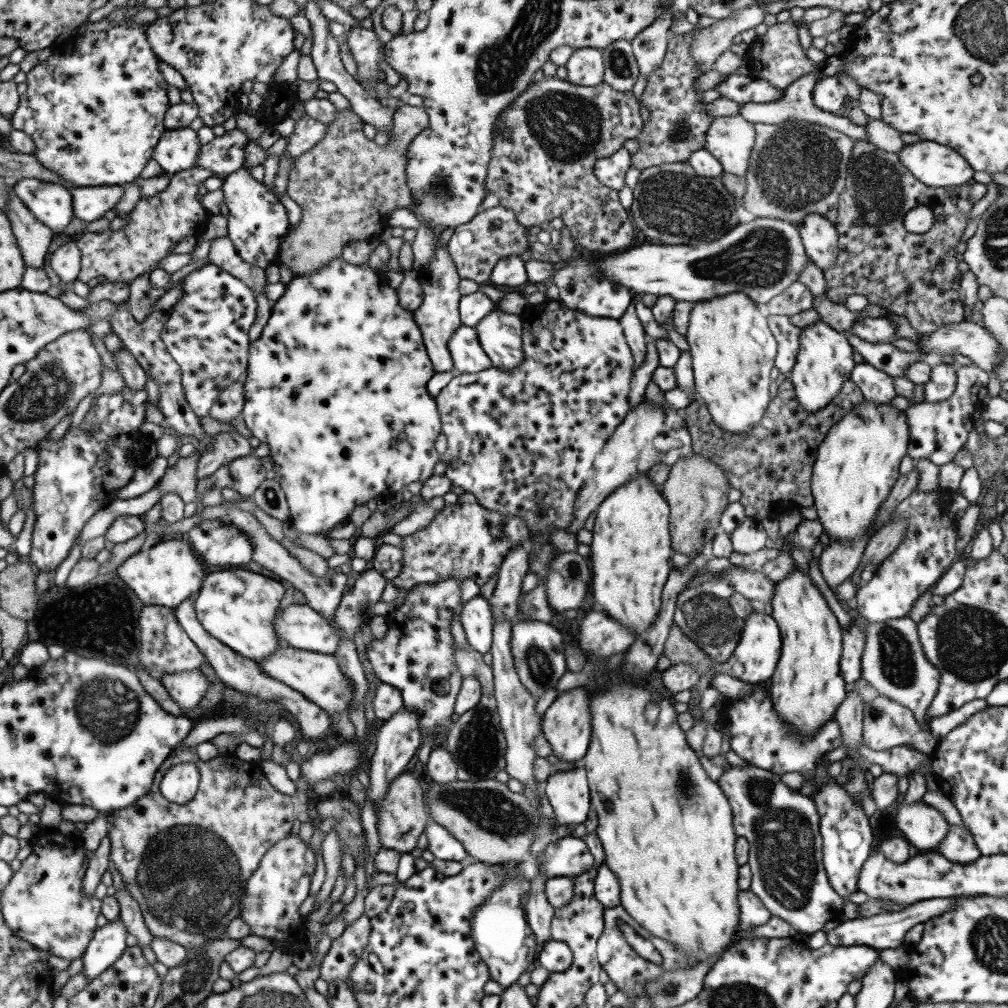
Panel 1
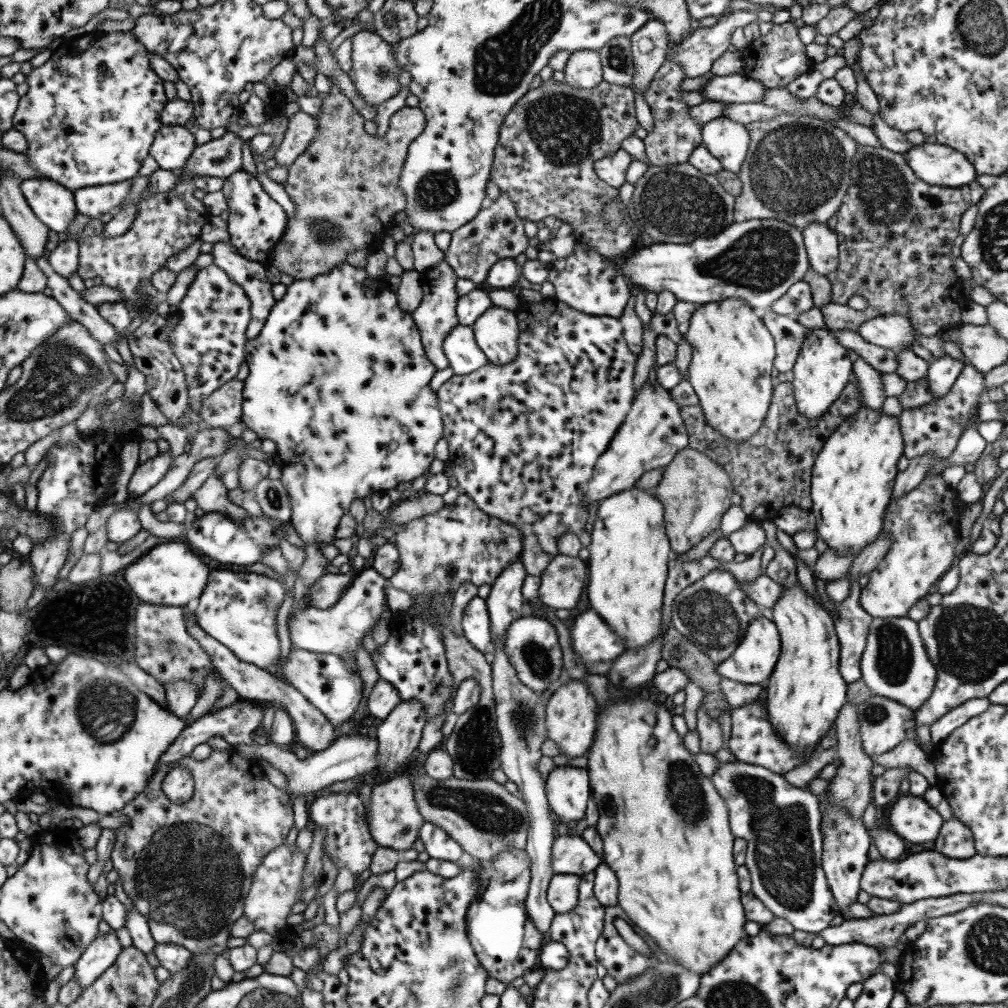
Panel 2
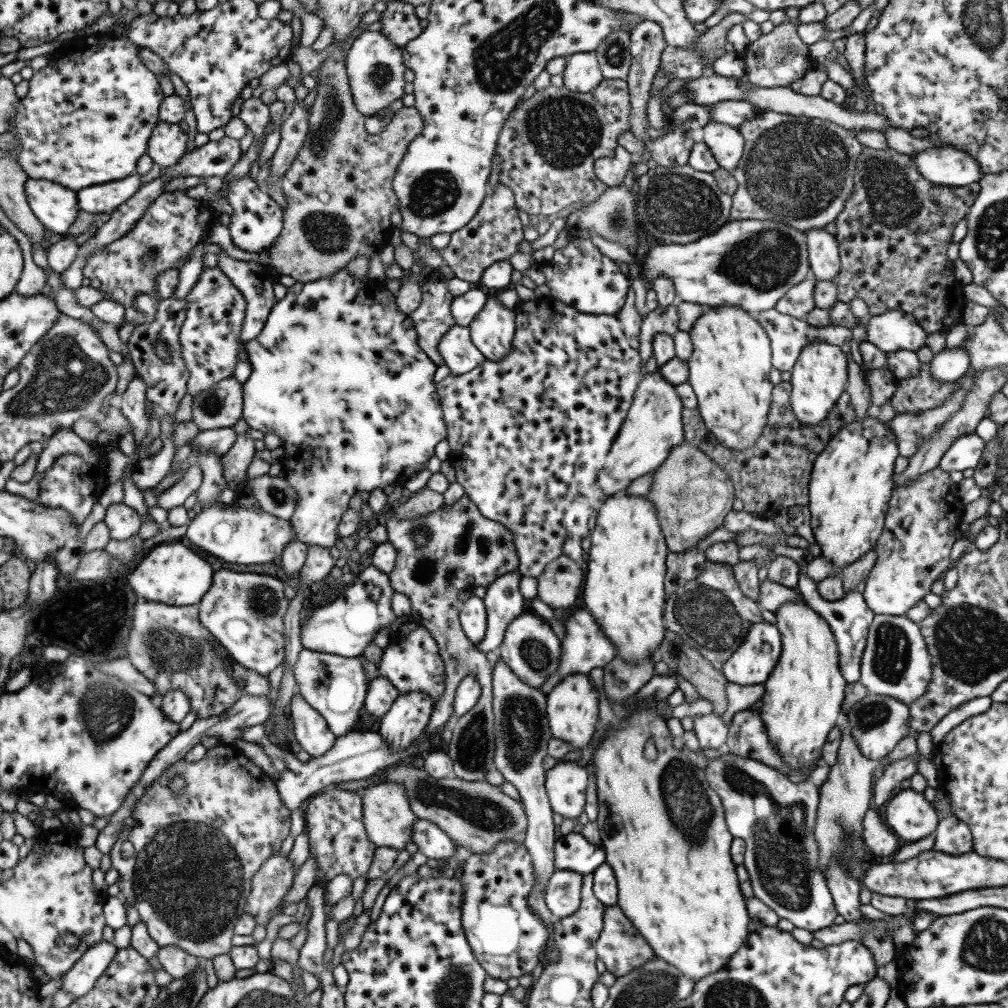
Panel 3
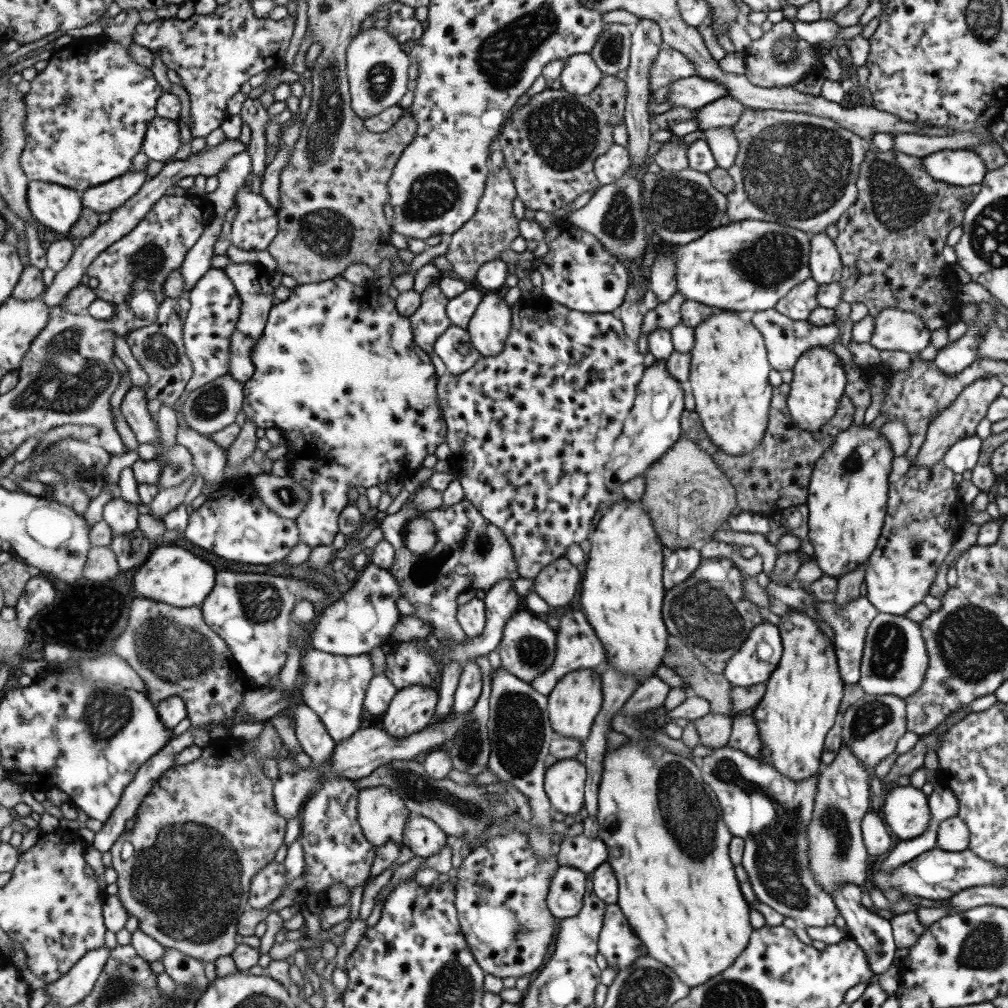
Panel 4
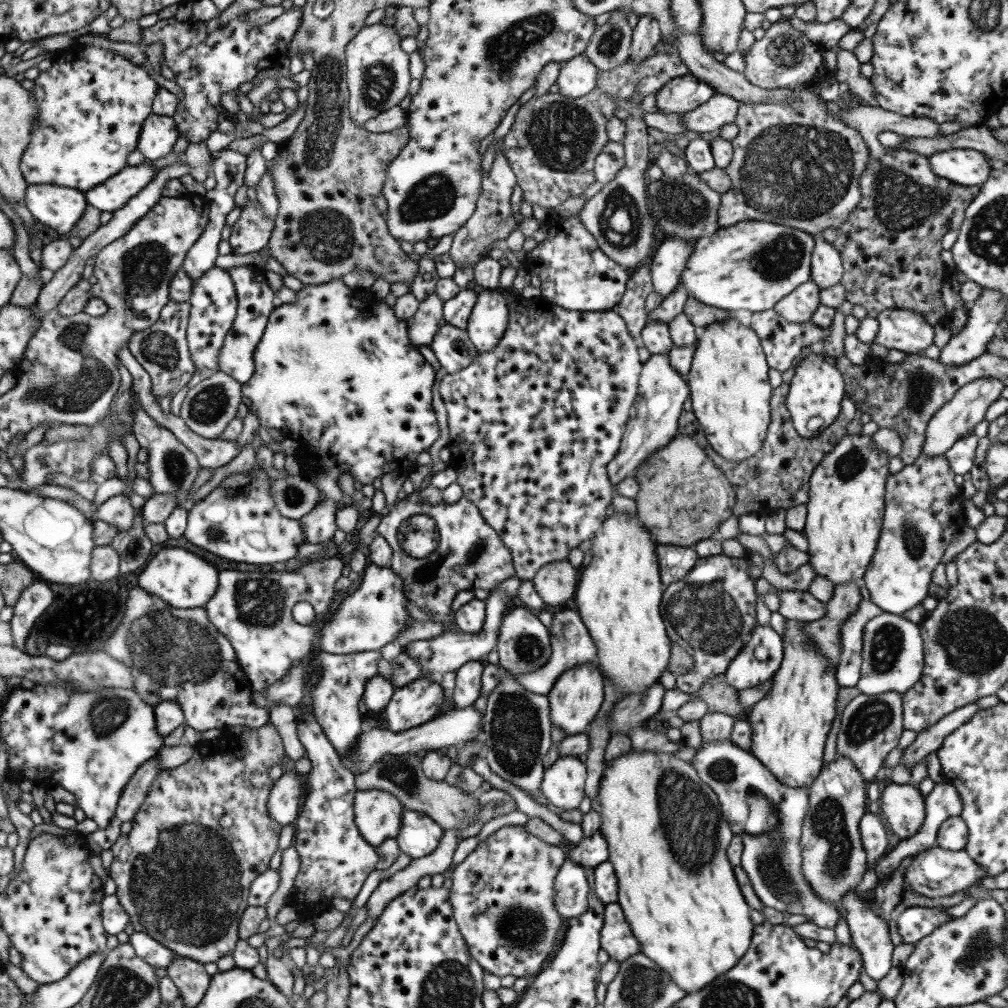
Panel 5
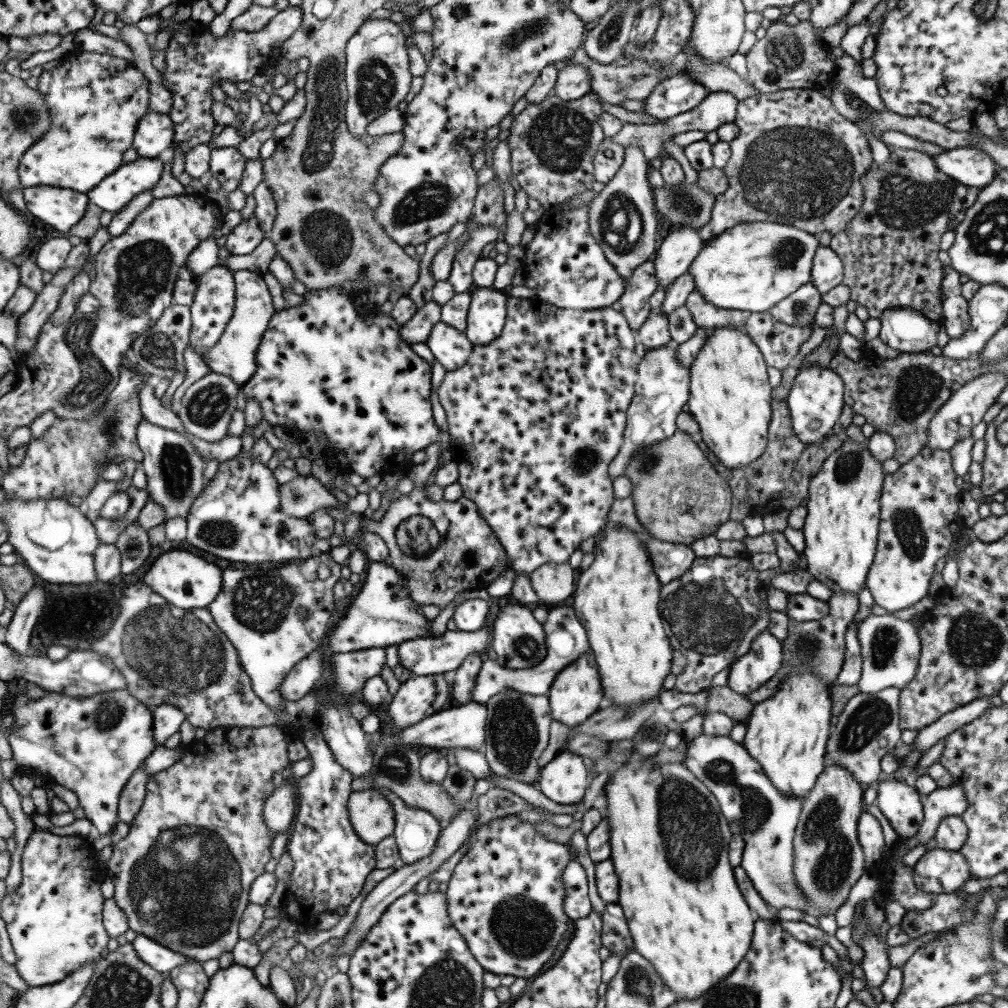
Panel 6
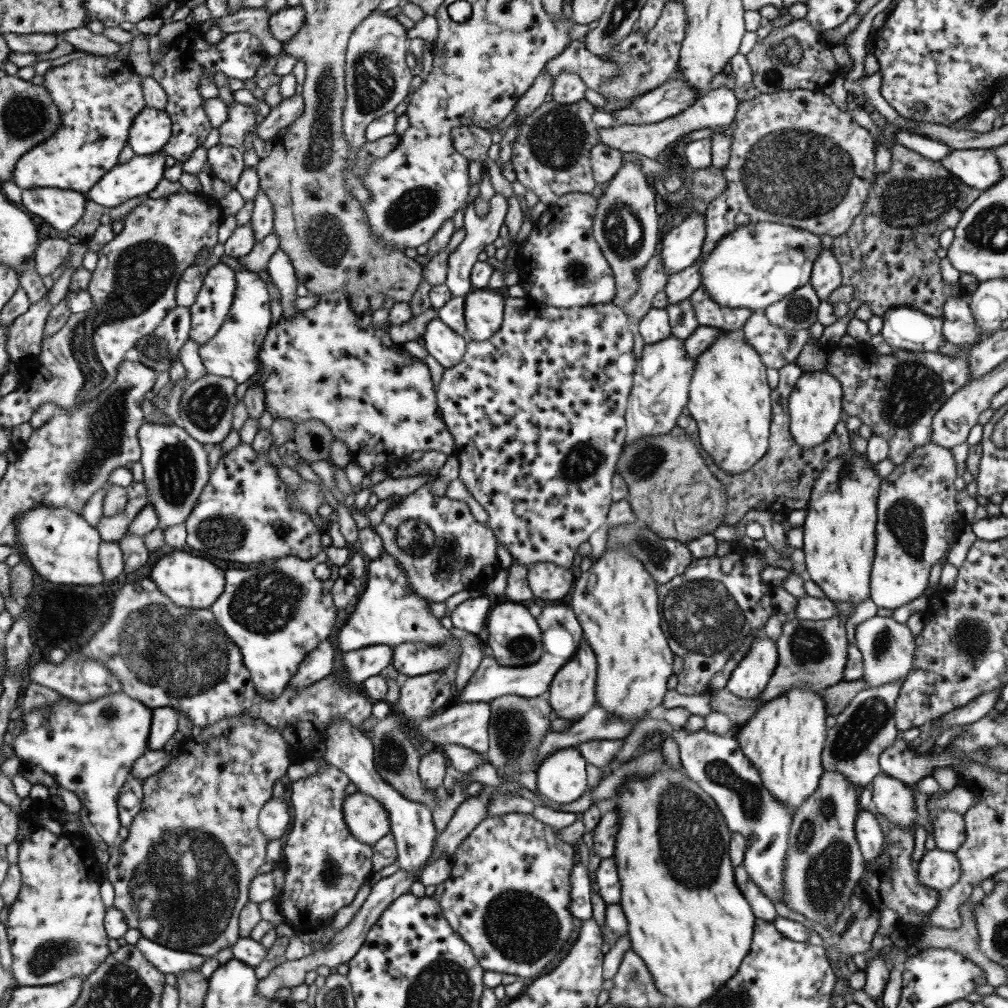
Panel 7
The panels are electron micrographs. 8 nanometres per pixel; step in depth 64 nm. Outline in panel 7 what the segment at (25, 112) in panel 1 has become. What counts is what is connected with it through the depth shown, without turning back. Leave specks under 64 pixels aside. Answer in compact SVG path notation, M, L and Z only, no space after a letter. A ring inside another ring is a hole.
M89 55L47 69L40 85L51 96L62 124L46 141L17 159L11 181L20 189L41 186L85 194L103 174L119 163L118 154L126 145L129 126L146 106L141 77L133 72L132 64L127 60Z

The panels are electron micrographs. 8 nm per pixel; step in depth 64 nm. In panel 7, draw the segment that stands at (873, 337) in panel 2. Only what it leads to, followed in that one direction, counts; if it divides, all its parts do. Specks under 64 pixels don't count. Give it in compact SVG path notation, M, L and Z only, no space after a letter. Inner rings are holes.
M909 307L886 309L880 317L882 318L882 327L879 333L883 340L894 350L933 352L943 344L942 318L933 318Z

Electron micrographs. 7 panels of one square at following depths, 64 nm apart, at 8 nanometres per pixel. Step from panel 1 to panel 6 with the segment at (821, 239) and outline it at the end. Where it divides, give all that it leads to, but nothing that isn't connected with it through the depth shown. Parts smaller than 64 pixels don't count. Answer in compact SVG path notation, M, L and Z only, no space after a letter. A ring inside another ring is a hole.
M817 246L812 257L810 283L819 294L825 294L842 281L842 264L828 246Z

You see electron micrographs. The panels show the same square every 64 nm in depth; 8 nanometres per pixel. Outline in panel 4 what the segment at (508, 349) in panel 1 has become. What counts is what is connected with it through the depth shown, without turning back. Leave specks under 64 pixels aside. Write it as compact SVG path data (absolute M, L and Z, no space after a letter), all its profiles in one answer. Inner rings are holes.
M483 294L466 326L473 348L483 356L495 356L511 330L509 306L497 294Z

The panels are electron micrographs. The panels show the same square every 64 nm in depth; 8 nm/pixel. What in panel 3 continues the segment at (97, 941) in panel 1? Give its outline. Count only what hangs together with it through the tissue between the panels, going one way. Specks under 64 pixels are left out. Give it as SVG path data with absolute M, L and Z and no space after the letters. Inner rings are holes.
M101 940L98 944L85 949L83 955L63 974L59 990L72 994L72 998L81 998L95 984L95 981L107 969L117 948L111 942Z

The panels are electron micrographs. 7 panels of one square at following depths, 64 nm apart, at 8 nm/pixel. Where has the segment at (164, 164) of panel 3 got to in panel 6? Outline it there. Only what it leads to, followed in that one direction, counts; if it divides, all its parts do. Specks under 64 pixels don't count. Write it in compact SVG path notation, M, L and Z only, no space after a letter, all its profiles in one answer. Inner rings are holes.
M148 111L138 120L131 148L139 157L158 158L173 143L173 124L165 114Z

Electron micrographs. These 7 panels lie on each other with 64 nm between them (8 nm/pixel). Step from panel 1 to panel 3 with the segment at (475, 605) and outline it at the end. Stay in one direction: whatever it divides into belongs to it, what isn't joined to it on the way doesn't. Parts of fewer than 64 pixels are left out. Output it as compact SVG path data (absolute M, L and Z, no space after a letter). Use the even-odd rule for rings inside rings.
M473 595L459 604L458 621L464 635L474 645L481 642L486 630L486 610L481 598Z

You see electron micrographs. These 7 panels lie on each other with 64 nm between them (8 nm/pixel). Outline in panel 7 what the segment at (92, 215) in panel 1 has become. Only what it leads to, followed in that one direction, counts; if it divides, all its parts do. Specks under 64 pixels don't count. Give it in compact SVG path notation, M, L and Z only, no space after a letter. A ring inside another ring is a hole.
M164 153L133 156L108 170L85 193L87 199L106 209L115 208L133 196L146 195L163 178Z

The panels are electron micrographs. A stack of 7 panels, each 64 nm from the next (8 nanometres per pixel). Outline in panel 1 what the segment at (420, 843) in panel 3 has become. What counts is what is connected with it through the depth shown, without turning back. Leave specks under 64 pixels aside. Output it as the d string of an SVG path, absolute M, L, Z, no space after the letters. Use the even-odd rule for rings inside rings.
M435 822L426 824L423 832L427 839L426 850L431 852L434 858L461 862L468 855L463 845L453 838L453 835L447 832L443 826L439 826Z

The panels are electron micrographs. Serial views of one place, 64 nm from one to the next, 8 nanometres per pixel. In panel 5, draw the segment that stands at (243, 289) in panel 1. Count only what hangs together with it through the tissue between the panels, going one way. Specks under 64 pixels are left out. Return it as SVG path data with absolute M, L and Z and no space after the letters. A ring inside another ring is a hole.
M211 267L191 285L191 294L188 303L190 304L185 338L187 340L188 353L192 360L194 371L187 388L195 386L203 378L209 378L215 371L219 371L217 365L217 354L223 346L223 336L231 328L236 312L236 294L234 284L227 270L219 267Z

